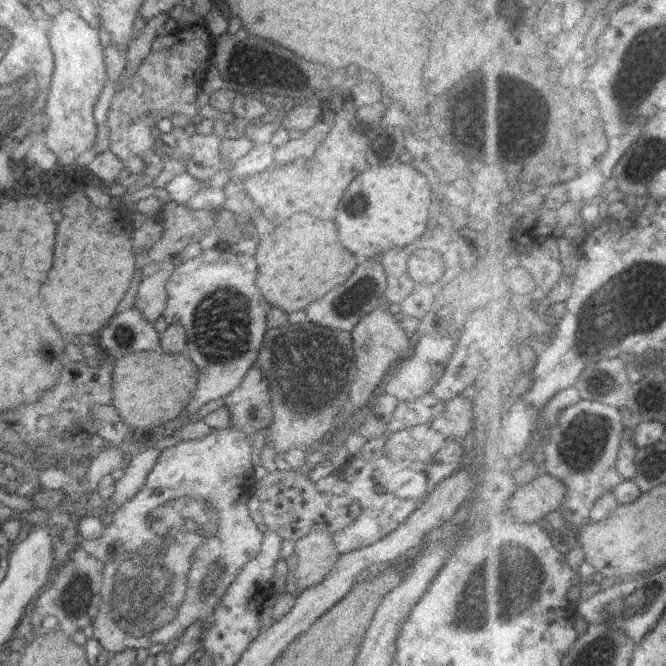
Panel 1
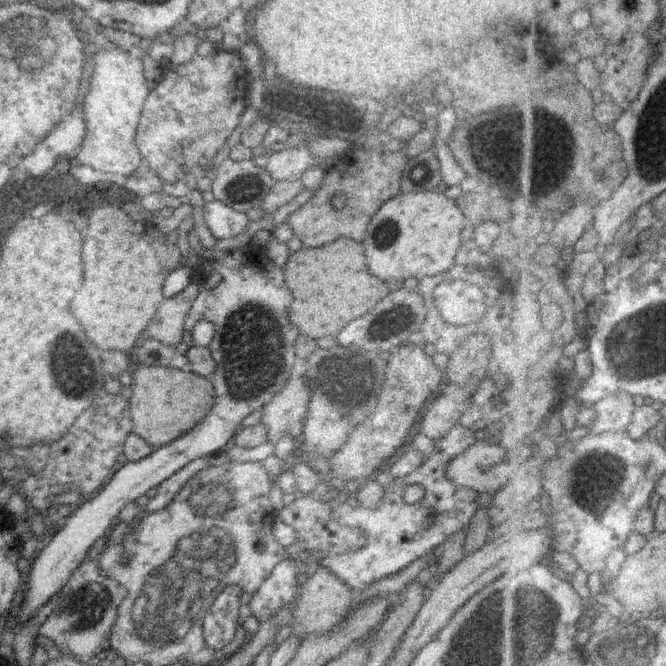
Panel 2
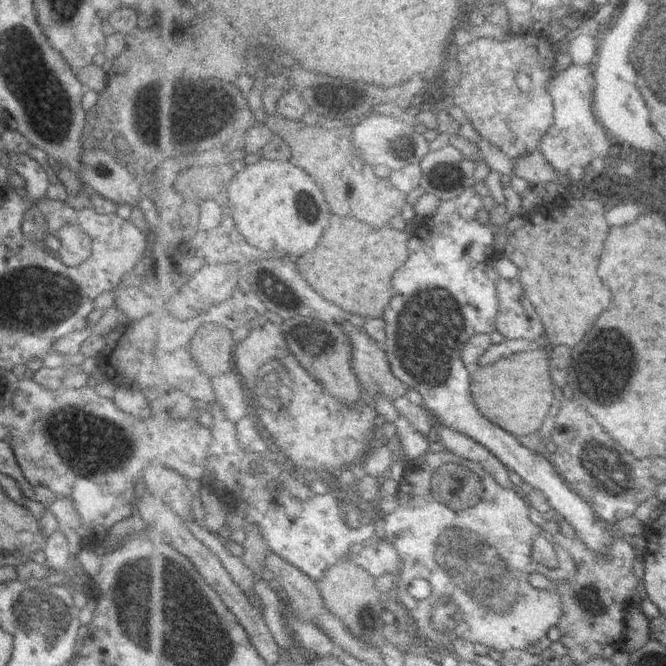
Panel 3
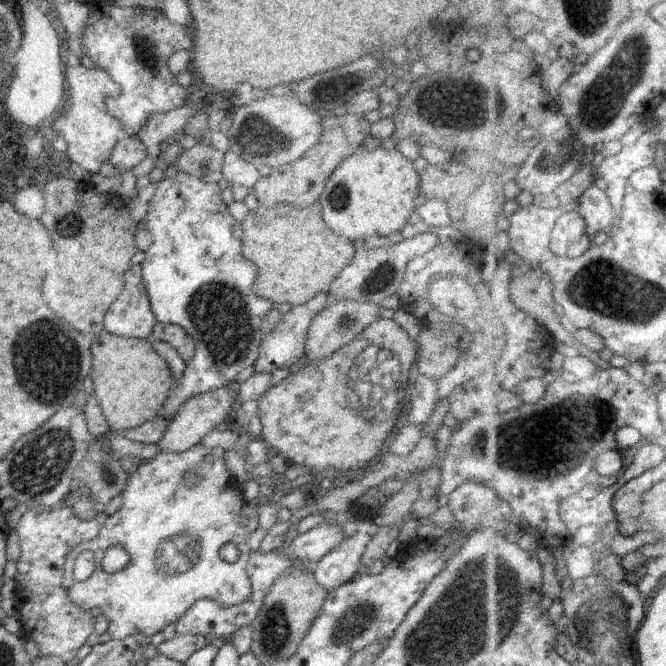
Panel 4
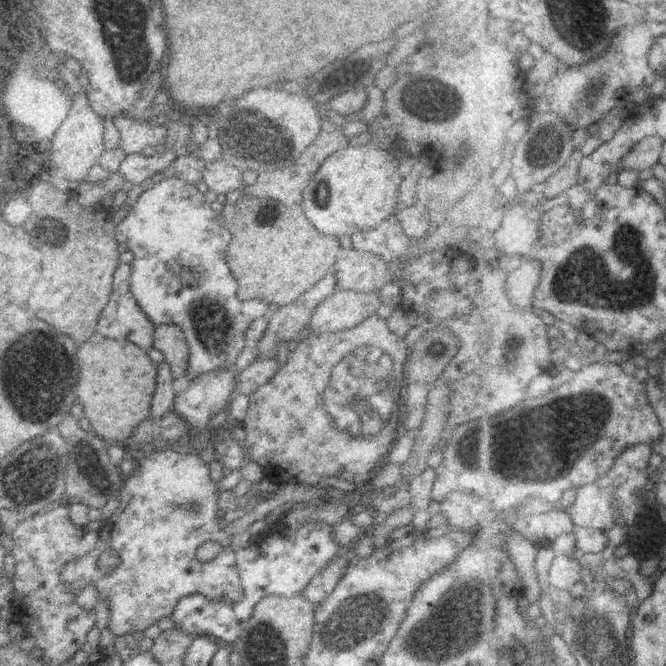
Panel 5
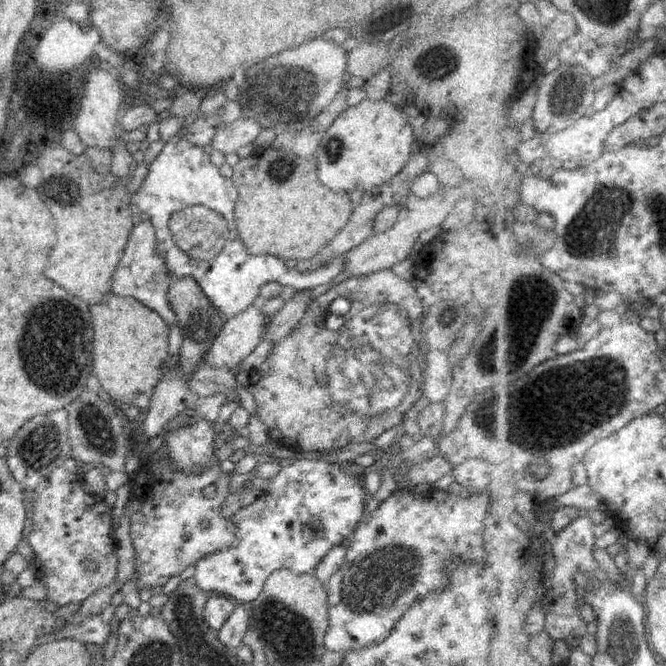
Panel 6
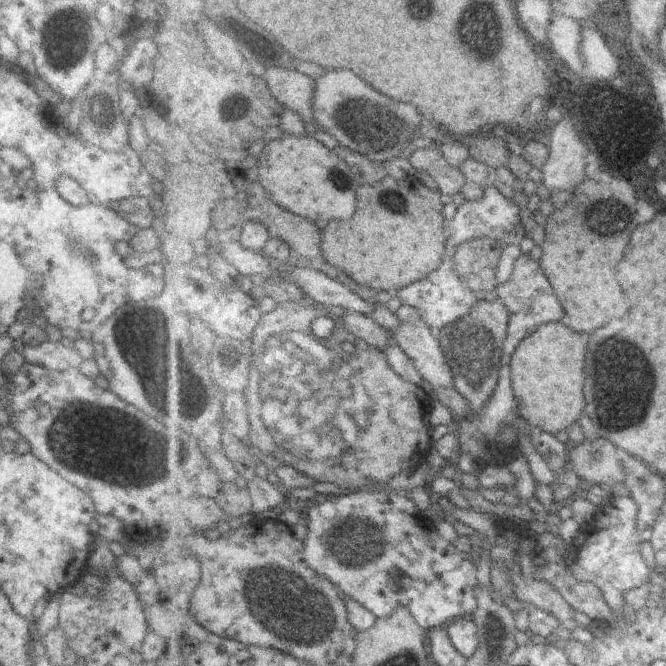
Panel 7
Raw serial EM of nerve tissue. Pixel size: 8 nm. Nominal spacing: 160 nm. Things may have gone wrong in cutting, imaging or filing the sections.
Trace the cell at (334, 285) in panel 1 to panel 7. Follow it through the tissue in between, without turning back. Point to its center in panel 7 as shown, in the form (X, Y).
(396, 238)

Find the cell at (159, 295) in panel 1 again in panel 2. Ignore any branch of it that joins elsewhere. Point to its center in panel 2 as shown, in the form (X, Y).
(167, 326)

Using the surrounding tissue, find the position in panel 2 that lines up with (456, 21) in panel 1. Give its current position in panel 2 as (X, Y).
(495, 56)

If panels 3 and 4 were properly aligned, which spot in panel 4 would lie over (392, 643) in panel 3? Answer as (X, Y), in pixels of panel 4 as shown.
(255, 634)

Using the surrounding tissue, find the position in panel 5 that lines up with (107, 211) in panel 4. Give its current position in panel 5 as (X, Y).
(97, 216)

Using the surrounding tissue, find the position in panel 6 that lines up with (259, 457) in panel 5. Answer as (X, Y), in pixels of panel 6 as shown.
(276, 419)

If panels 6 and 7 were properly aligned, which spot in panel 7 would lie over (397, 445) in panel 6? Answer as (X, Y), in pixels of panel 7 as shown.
(278, 481)

